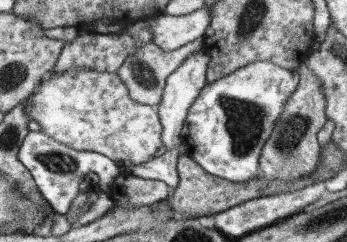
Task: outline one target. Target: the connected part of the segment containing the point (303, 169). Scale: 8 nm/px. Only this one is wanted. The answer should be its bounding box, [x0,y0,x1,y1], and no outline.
[258,59,326,182]

